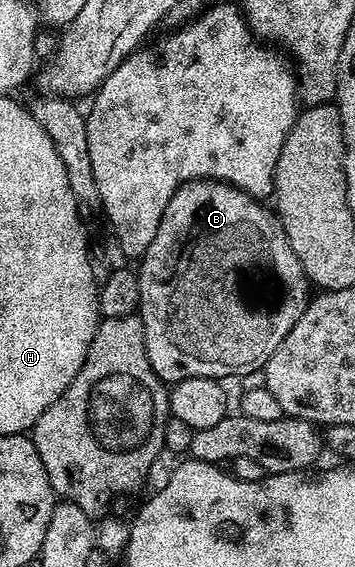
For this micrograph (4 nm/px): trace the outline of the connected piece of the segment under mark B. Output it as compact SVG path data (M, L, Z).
M192 179L183 183L178 192L168 201L164 213L160 217L160 225L156 229L156 237L152 237L152 245L140 256L142 268L137 268L140 299L137 314L144 325L144 341L148 361L156 373L156 377L167 385L178 383L188 377L208 377L226 381L229 375L250 375L253 371L261 372L266 362L276 353L280 341L292 333L292 325L300 321L308 302L306 287L308 280L296 253L292 253L292 245L288 245L288 237L282 228L277 214L265 202L259 201L246 191L217 179Z

